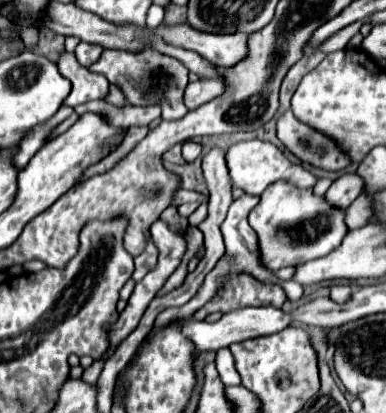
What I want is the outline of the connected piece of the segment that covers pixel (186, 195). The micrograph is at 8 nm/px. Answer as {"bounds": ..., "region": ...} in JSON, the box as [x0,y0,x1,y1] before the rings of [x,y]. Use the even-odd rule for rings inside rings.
{"bounds":[172,185,209,206],"region":[[[182,185],[177,189],[175,192],[173,199],[172,199],[172,205],[179,206],[181,204],[187,203],[187,202],[199,202],[204,203],[208,201],[209,193],[207,192],[207,186],[206,186],[206,195],[204,193],[198,193],[198,191],[194,191],[194,189],[184,189]]]}

